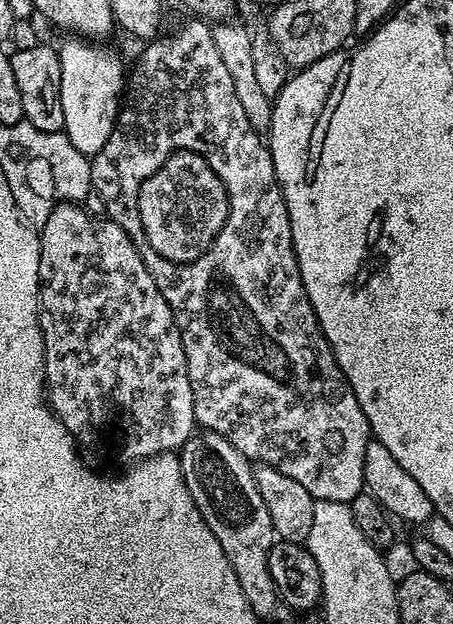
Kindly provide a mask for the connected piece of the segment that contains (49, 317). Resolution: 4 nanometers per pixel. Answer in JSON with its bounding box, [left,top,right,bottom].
[37,202,195,464]

